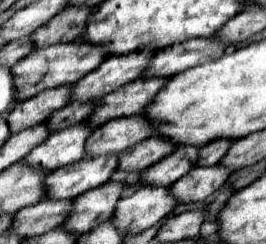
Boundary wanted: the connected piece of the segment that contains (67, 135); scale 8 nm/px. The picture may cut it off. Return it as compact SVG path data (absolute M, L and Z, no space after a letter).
M81 122L61 132L49 134L49 138L33 148L21 162L33 168L43 168L47 172L69 166L85 156L85 142L91 132L93 128L87 122Z

